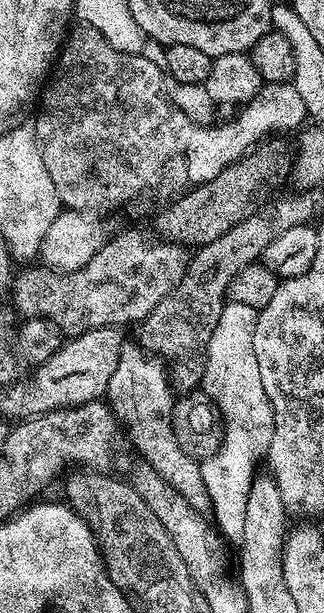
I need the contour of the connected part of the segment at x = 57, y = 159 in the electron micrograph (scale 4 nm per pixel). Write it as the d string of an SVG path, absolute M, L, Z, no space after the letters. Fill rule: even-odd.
M80 25L77 28L64 40L39 96L36 119L34 115L38 149L42 153L42 161L46 161L46 173L50 173L50 181L54 181L60 202L69 211L96 213L92 211L112 207L115 203L128 203L143 191L150 190L159 181L168 163L175 159L184 159L184 175L189 184L205 183L218 177L226 165L237 163L256 144L288 133L284 131L295 132L308 119L306 101L302 101L295 83L264 83L259 93L237 110L241 111L236 119L229 123L197 125L169 99L161 64L144 53L131 55L114 49L93 27Z

